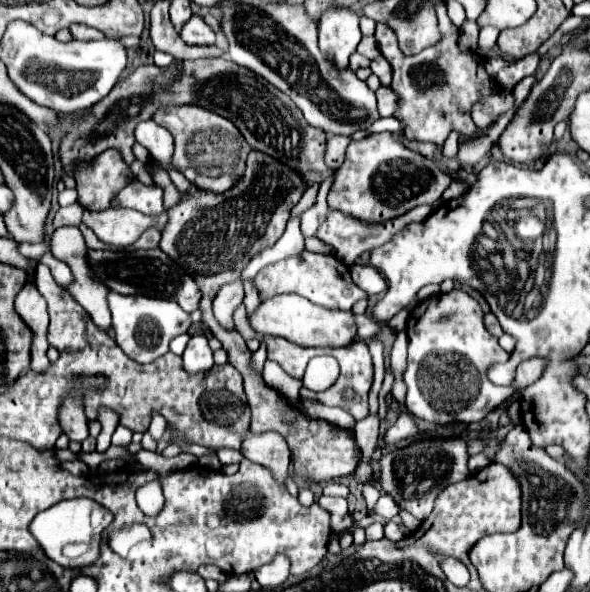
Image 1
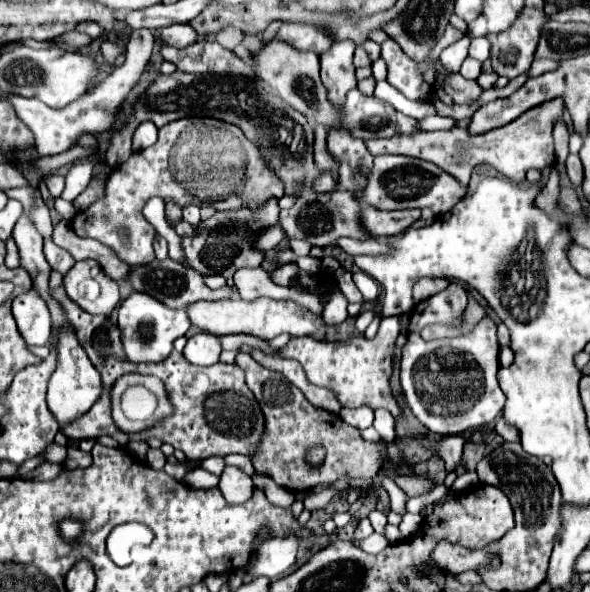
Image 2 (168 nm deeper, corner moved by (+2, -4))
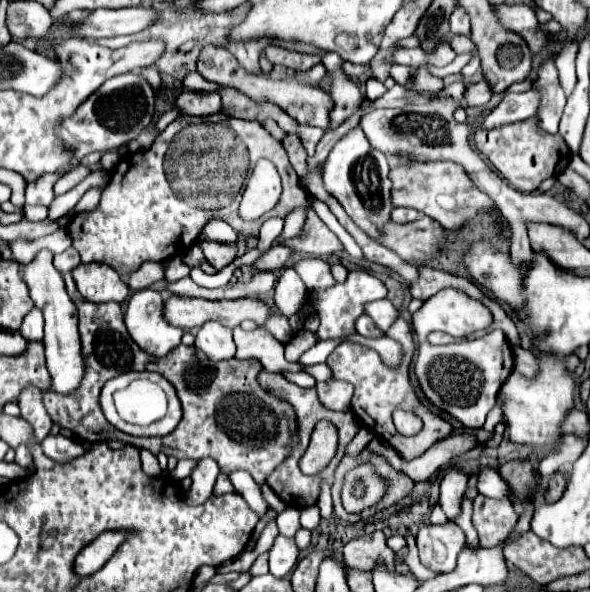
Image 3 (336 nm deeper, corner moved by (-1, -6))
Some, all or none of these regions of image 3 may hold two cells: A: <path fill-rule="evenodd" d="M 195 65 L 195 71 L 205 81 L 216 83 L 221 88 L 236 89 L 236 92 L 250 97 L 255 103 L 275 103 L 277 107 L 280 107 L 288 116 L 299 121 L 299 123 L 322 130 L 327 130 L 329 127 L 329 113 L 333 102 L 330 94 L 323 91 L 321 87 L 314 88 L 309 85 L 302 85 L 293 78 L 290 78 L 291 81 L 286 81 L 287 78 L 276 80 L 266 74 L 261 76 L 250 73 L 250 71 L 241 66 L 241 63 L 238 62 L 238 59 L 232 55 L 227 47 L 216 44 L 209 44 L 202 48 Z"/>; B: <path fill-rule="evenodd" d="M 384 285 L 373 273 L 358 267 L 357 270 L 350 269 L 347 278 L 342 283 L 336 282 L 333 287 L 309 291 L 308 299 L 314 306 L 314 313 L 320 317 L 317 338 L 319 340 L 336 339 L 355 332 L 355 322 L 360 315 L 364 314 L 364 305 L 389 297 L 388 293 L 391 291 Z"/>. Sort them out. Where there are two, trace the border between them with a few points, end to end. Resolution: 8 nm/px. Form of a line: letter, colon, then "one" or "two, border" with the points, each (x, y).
A: one
B: one

